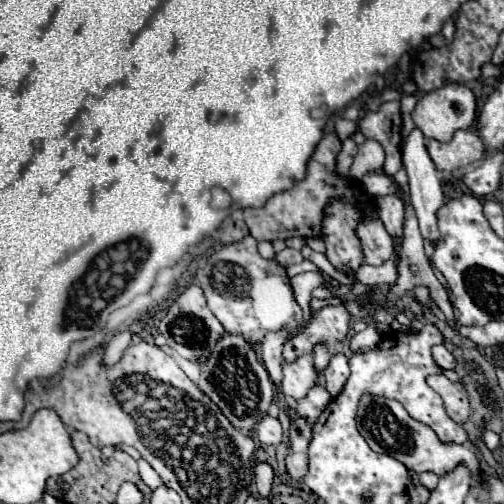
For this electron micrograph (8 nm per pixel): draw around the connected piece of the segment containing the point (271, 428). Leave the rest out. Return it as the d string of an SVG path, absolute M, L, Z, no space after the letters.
M271 416L261 418L261 422L257 426L257 440L261 444L277 446L281 442L281 436L283 436L283 430L281 430L281 424L277 418L271 418Z

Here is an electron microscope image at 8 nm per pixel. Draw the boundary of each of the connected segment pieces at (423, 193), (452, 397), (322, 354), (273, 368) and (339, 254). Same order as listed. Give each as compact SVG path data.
M417 128L405 140L405 146L403 146L403 164L405 164L405 170L407 170L407 178L409 178L409 190L411 190L409 198L411 198L411 204L415 208L415 214L419 218L421 234L423 234L425 240L429 240L435 246L441 240L439 228L437 228L437 210L443 206L443 198L445 196L443 196L443 184L439 182L437 170L435 170L429 154L427 154L423 134Z
M437 374L437 376L429 376L427 384L443 398L445 402L445 410L451 416L451 420L455 420L457 424L463 424L469 418L469 400L467 400L467 392L457 388L451 380L447 380L447 376Z
M319 344L319 346L313 350L313 356L315 356L315 368L317 368L319 372L323 372L325 366L329 364L329 360L331 360L331 356L329 356L327 350L325 350L325 344Z
M279 330L279 332L269 332L263 340L263 344L259 346L261 350L261 358L265 362L265 368L275 384L275 388L281 386L283 374L281 374L281 350L283 350L283 342L285 338L291 336L291 330Z
M331 202L327 206L327 214L323 220L323 242L327 246L329 262L343 272L349 266L353 272L363 264L361 244L355 236L355 228L359 226L363 214L347 202Z

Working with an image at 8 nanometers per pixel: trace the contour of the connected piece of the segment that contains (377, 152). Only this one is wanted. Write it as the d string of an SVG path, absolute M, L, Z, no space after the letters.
M365 140L359 146L359 152L355 156L355 162L351 166L349 176L355 178L355 180L361 180L363 174L381 170L383 168L383 160L385 160L385 152L383 152L381 144L377 140Z

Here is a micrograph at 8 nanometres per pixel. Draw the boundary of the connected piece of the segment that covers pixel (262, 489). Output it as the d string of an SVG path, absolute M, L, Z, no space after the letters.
M267 462L257 464L255 466L255 486L263 500L271 498L271 482L273 482L273 468Z

